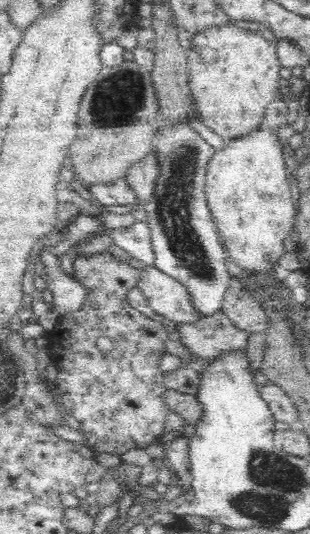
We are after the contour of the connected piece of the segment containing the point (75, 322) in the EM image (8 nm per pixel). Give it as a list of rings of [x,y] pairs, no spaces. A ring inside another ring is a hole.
[[[106,250],[90,258],[77,256],[73,257],[73,260],[75,279],[87,292],[85,303],[79,311],[60,317],[56,328],[45,333],[46,346],[50,348],[59,371],[53,384],[56,396],[62,408],[81,424],[86,446],[96,453],[113,453],[119,456],[127,453],[129,449],[145,448],[155,444],[164,433],[164,422],[170,412],[162,401],[167,388],[162,371],[158,367],[166,352],[163,346],[165,328],[131,308],[125,300],[127,289],[137,285],[140,270],[115,258]],[[99,337],[109,337],[114,343],[113,349],[99,349]]]

